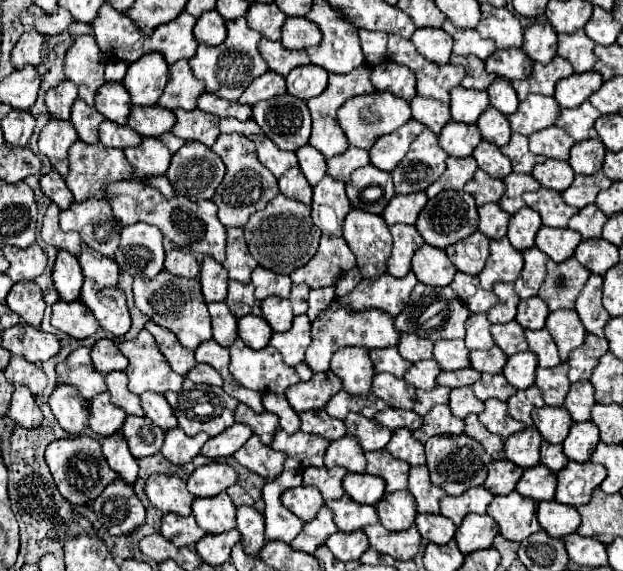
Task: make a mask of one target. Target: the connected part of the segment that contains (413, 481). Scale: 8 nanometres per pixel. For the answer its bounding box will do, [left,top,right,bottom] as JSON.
[407,466,445,514]

